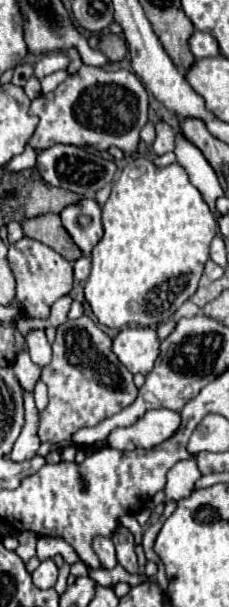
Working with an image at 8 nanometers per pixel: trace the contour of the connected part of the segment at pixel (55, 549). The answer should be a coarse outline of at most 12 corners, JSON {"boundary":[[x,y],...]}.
{"boundary":[[39,537],[39,561],[63,555],[69,565],[79,559],[61,537]]}

